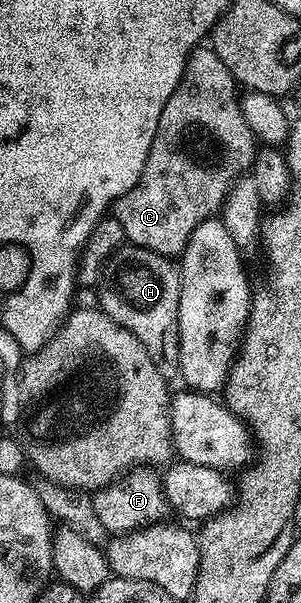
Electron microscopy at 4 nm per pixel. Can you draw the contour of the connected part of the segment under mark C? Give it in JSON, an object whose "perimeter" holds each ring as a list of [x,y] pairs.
{"perimeter":[[[210,45],[196,47],[187,59],[185,73],[173,97],[169,97],[165,109],[161,109],[161,121],[137,185],[113,205],[113,218],[121,221],[124,240],[132,247],[149,249],[158,255],[182,256],[193,231],[206,219],[214,219],[222,212],[231,186],[252,170],[256,154],[257,140],[245,119],[241,88],[233,73],[229,73],[225,61],[217,57]]]}

